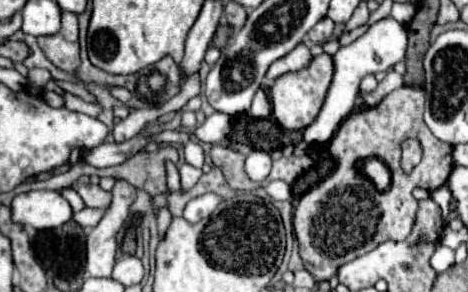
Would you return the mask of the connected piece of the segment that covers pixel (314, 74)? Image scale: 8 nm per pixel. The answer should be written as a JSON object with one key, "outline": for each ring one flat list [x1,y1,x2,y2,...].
{"outline":[[322,53,322,55,314,57,308,67,304,67,300,71,284,73,272,83,272,87,268,89,268,99,272,103,272,115,276,117,276,121,284,129,290,129,290,131,304,129,316,119,316,115,324,103,324,95,328,91,328,85,332,81,332,73,334,73,332,69,334,69,332,57]]}

